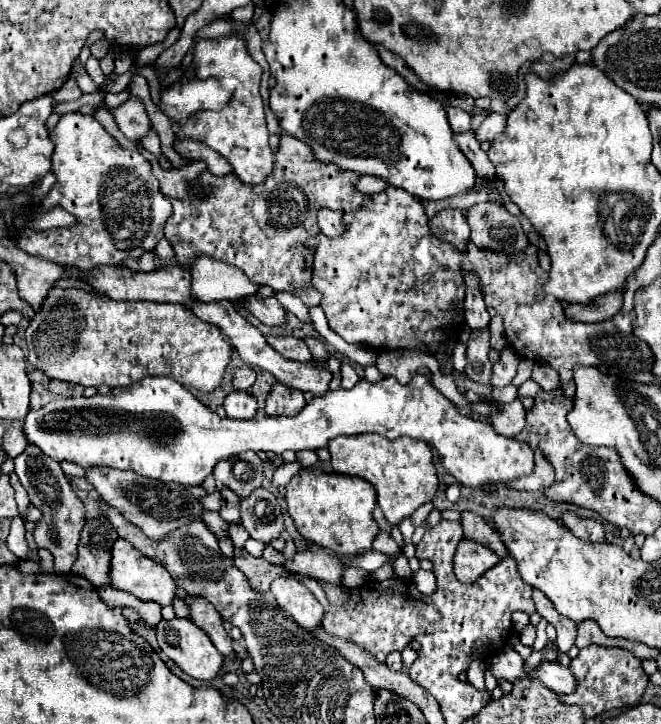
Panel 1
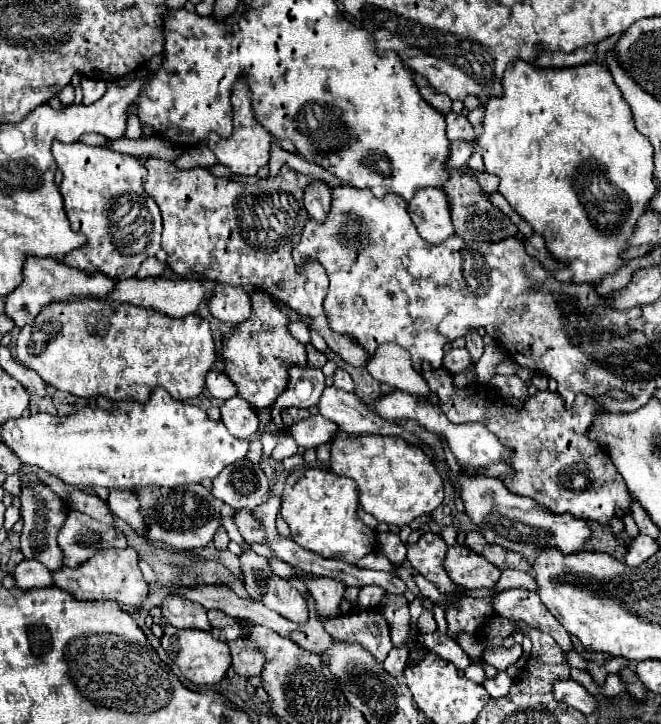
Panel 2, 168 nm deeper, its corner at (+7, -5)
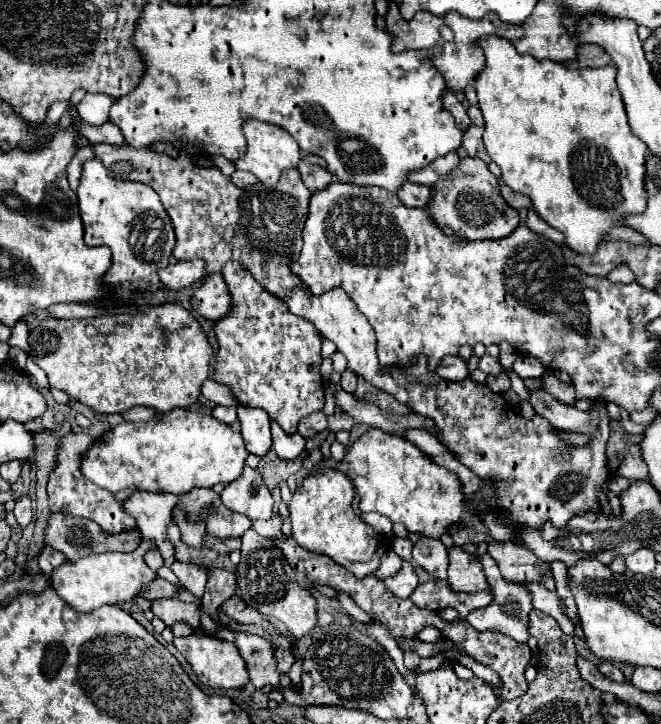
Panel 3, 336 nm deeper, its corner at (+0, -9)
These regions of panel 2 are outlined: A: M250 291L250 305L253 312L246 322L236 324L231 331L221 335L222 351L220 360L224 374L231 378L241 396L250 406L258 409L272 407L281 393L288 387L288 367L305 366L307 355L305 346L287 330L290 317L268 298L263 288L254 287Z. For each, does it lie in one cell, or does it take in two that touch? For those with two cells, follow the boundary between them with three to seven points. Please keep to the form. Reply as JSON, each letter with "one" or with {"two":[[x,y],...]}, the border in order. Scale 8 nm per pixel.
{"A":"one"}

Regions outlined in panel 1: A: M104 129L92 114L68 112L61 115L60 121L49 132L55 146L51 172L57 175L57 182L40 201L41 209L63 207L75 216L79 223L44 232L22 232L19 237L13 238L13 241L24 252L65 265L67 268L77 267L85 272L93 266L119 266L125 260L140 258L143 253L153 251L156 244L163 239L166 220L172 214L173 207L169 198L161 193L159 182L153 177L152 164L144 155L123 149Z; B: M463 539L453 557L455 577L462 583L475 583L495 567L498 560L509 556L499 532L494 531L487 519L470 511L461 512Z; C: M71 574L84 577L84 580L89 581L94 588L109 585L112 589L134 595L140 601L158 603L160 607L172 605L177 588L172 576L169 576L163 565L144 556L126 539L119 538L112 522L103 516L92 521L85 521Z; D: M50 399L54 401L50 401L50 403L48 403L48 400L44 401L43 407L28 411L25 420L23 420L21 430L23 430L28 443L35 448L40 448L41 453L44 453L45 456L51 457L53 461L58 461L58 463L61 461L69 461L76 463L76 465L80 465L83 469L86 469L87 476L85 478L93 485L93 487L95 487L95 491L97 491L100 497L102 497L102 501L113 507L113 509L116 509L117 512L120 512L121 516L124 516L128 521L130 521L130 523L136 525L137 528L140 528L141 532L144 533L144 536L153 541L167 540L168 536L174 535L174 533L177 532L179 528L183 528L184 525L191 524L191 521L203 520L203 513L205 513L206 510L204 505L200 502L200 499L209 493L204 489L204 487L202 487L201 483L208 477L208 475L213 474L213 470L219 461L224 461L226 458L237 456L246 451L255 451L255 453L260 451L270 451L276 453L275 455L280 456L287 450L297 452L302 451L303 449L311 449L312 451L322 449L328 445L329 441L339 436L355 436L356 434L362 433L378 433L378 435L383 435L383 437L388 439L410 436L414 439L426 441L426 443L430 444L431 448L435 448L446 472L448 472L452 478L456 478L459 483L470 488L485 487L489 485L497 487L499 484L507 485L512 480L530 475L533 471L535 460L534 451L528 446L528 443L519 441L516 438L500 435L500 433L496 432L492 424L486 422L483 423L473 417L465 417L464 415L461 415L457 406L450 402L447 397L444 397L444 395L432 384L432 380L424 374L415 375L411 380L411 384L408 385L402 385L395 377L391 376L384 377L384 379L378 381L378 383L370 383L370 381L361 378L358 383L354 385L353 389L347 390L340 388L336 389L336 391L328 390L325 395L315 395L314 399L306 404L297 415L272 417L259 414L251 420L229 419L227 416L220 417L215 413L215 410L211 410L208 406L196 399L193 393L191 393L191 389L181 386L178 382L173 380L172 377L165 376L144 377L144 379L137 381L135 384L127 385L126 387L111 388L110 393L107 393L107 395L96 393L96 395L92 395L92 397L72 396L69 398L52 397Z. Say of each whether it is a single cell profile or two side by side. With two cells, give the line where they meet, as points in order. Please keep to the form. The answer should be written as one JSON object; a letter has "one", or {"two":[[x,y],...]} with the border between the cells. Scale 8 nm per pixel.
{"A":"one","B":{"two":[[463,538],[476,540],[487,546],[498,559]]},"C":{"two":[[119,538],[111,545],[110,549],[108,561],[109,584]]},"D":{"two":[[86,469],[89,467],[129,469],[142,476],[161,482],[173,481],[200,485]]}}

